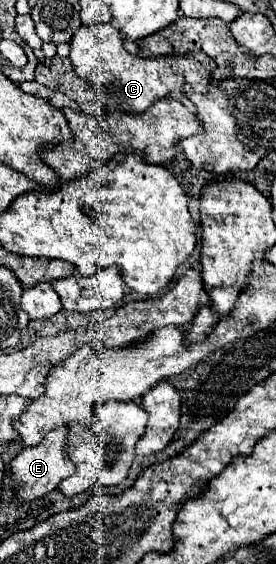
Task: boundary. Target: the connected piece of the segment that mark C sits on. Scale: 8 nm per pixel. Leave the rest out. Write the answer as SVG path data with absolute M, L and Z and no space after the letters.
M95 24L95 26L81 26L71 38L71 56L69 60L75 66L75 72L97 84L99 98L107 106L107 110L119 112L145 112L155 100L171 94L181 92L183 82L189 82L197 92L207 90L211 80L211 70L215 62L201 50L187 52L179 56L159 56L159 58L143 58L137 54L129 54L123 48L123 40L119 30L111 24Z

